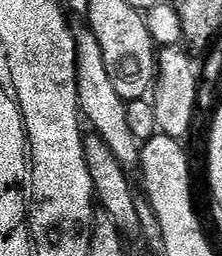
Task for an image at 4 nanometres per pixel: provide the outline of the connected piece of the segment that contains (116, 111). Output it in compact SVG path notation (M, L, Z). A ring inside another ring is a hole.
M86 24L75 25L73 31L78 64L78 109L81 117L88 126L90 121L89 129L98 134L104 144L108 144L108 148L122 166L137 167L140 162L140 144L136 136L132 136L132 128L128 124L127 102L116 93L112 76L108 76L108 64L104 64L104 51L100 48L100 40L96 40L96 36Z

